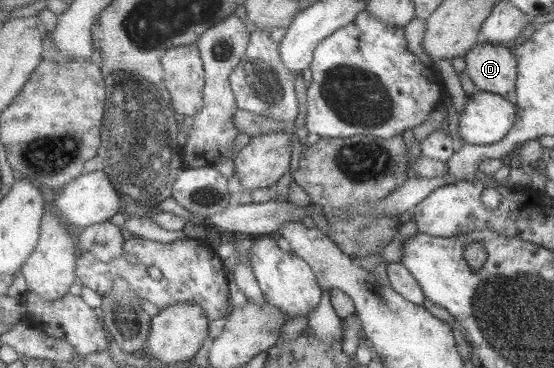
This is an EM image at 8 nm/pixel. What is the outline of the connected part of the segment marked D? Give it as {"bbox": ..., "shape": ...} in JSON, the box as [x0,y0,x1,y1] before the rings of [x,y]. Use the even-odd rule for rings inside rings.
{"bbox":[462,40,516,97],"shape":[[[480,40],[472,49],[468,49],[468,53],[462,58],[466,67],[464,72],[468,74],[468,78],[472,81],[475,90],[496,93],[500,97],[505,97],[508,92],[515,89],[516,61],[514,56],[503,45],[494,45]]]}

